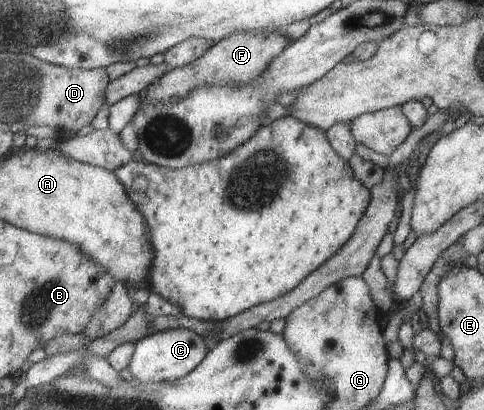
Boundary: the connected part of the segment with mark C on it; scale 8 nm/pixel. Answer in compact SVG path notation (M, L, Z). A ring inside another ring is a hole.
M174 328L156 331L135 342L129 370L140 383L173 381L196 368L207 355L205 338L187 328Z

